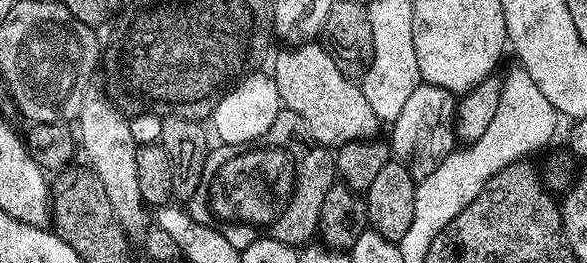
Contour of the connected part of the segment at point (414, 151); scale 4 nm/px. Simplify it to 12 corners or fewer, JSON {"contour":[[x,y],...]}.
{"contour":[[420,83],[391,124],[417,183],[456,147],[455,96]]}

